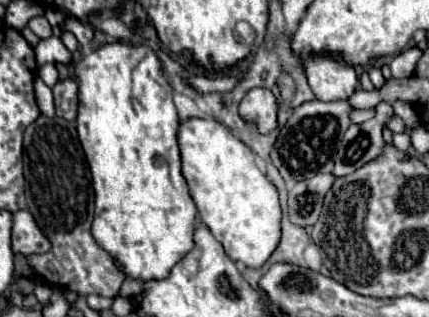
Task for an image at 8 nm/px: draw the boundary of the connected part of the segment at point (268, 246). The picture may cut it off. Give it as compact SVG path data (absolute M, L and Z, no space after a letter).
M192 117L178 127L182 175L202 223L222 243L232 261L262 267L280 241L280 203L272 181L258 169L254 153L212 117Z

